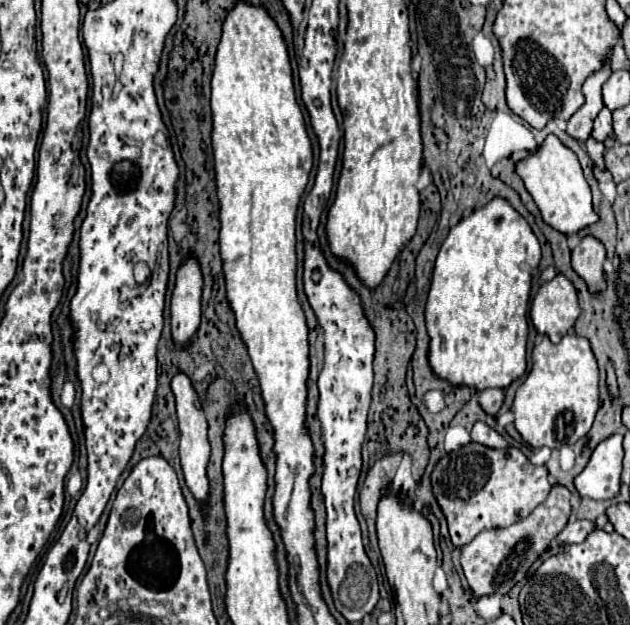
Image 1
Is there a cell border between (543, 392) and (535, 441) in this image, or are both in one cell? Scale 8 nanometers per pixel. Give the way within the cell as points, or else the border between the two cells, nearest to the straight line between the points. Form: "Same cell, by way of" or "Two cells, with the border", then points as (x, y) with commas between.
Same cell, by way of (532, 421)

